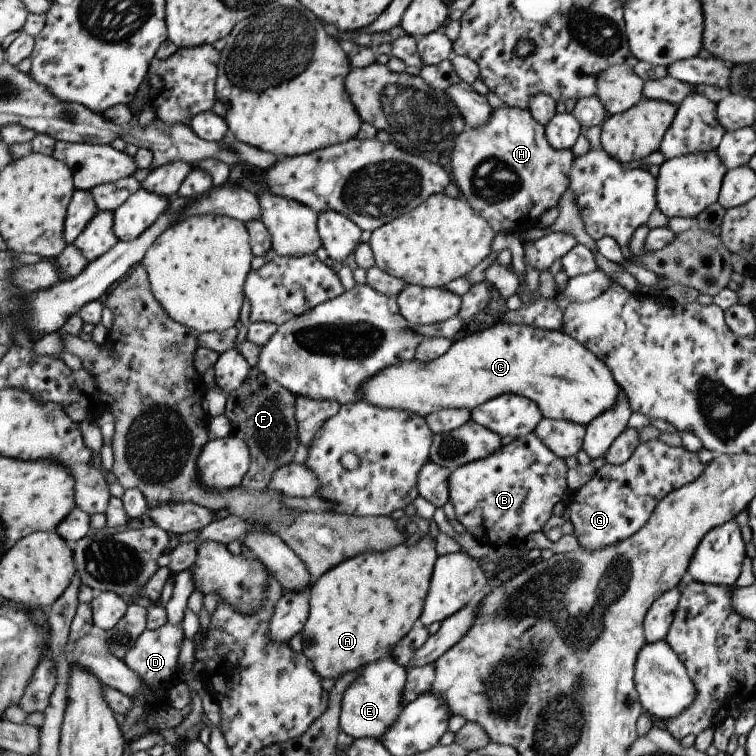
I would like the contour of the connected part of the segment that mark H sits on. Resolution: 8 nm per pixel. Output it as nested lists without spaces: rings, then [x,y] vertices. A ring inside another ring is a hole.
[[[507,107],[493,109],[489,120],[480,127],[463,129],[452,142],[449,151],[451,174],[461,198],[488,222],[494,233],[501,231],[522,233],[537,226],[537,219],[547,209],[553,208],[568,188],[568,172],[574,161],[570,149],[554,150],[546,141],[541,126],[525,109]]]

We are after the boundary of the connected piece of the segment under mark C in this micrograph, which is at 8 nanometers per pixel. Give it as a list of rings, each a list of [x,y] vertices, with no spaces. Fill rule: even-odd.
[[[495,323],[466,337],[453,340],[445,354],[428,363],[417,359],[396,362],[362,382],[361,402],[380,409],[397,409],[418,417],[439,409],[471,409],[500,394],[521,395],[537,405],[543,417],[565,419],[583,426],[615,404],[620,392],[611,371],[581,343],[561,331],[543,330],[531,325]]]

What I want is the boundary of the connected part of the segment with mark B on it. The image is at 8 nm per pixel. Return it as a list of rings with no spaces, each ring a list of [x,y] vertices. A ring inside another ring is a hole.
[[[533,432],[501,446],[492,455],[458,466],[448,476],[448,501],[453,506],[455,520],[473,536],[495,542],[513,543],[521,541],[529,532],[541,531],[545,521],[558,511],[565,485],[564,460],[554,455]]]

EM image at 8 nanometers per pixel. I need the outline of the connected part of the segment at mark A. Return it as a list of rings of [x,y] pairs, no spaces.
[[[422,530],[415,544],[397,545],[387,552],[365,551],[365,554],[345,559],[312,581],[308,615],[300,633],[302,653],[320,678],[336,679],[381,657],[390,656],[392,648],[418,621],[436,558],[434,538]]]

